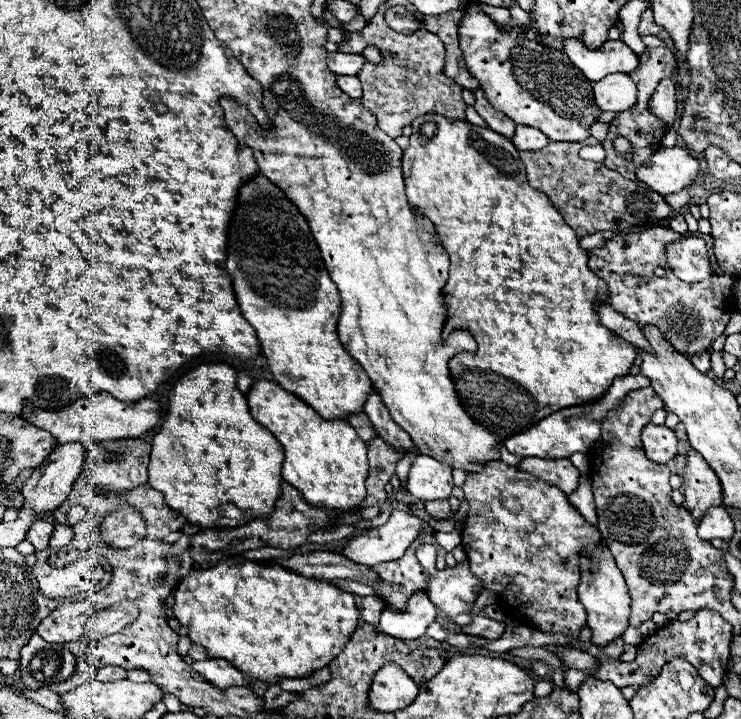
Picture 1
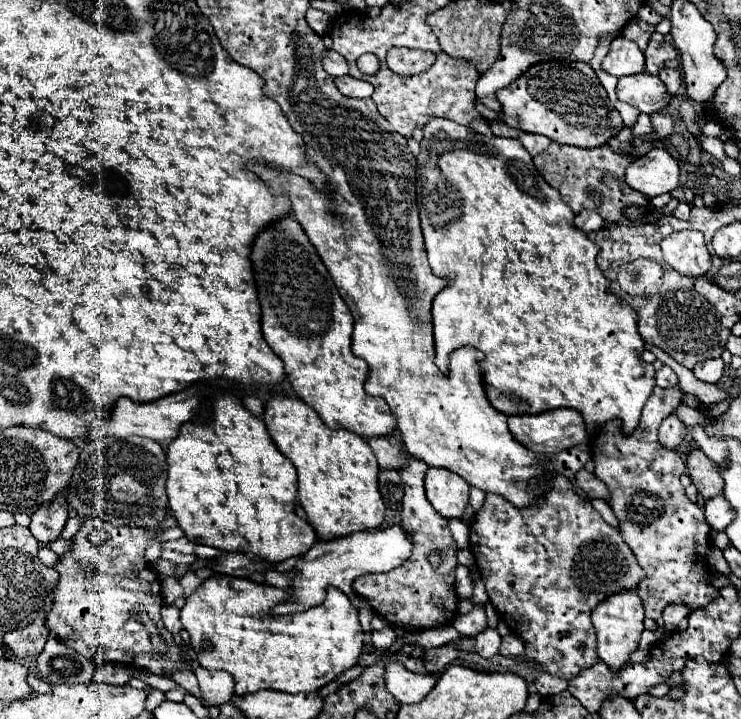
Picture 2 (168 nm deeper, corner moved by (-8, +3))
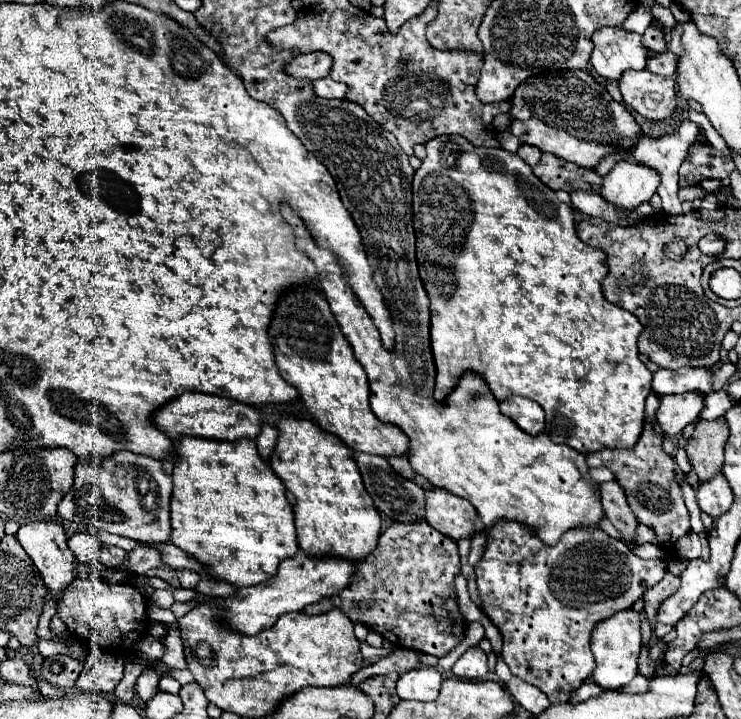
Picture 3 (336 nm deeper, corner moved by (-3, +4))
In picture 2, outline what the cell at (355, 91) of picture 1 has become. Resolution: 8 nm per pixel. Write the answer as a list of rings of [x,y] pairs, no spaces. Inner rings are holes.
[[[351,75],[335,77],[335,85],[345,97],[357,97],[357,99],[367,99],[373,95],[373,85],[363,81],[363,79],[353,79]]]

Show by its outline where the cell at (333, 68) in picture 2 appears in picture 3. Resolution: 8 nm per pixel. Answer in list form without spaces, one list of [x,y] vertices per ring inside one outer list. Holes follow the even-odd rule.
[[[314,52],[314,54],[300,54],[294,56],[284,72],[288,76],[294,78],[306,78],[306,80],[318,80],[318,78],[326,78],[330,74],[332,68],[332,56],[324,54],[324,52]]]

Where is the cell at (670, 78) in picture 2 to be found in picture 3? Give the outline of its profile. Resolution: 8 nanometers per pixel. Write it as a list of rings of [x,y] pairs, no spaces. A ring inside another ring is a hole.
[[[670,50],[654,52],[648,58],[648,70],[654,72],[654,74],[660,74],[660,76],[674,76],[676,74],[676,64],[678,64],[678,58]]]

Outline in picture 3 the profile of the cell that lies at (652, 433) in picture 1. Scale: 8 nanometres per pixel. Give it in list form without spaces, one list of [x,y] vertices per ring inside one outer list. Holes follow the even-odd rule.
[[[686,392],[686,394],[670,394],[660,400],[660,408],[656,418],[666,436],[680,434],[690,422],[694,422],[704,408],[702,392]]]

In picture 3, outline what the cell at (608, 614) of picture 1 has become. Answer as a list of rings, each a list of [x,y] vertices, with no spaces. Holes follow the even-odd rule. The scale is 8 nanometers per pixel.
[[[622,610],[608,620],[600,622],[592,632],[592,654],[596,660],[596,668],[592,672],[592,680],[606,690],[624,688],[638,674],[638,654],[640,654],[640,618],[630,610]]]

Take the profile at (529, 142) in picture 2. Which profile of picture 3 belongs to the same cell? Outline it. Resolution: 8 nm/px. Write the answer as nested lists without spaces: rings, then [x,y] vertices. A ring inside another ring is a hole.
[[[520,146],[520,150],[516,152],[528,166],[534,166],[534,164],[538,164],[538,160],[540,160],[540,156],[542,156],[542,152],[538,150],[538,148],[532,148],[532,146]]]

